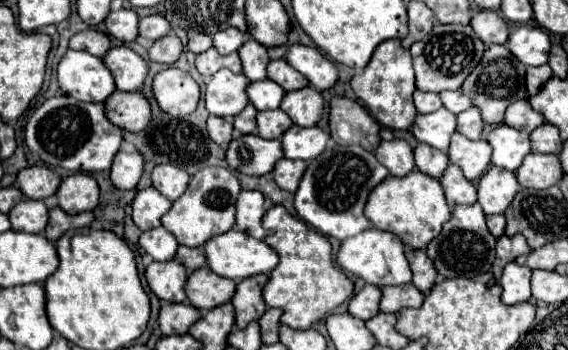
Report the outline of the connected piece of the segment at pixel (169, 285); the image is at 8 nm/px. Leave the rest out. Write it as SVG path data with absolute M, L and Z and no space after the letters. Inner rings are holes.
M177 260L151 262L145 270L145 280L151 292L165 302L185 302L185 266Z

